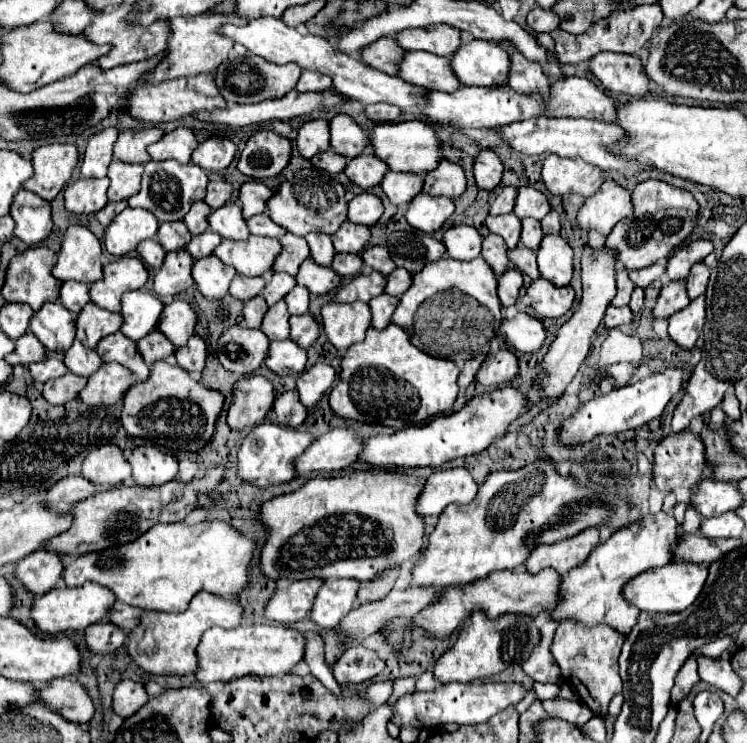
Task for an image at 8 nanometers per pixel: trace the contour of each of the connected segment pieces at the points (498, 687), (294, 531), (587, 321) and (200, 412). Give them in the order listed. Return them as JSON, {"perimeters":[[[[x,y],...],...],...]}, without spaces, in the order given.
{"perimeters":[[[[471,683],[471,685],[439,685],[431,693],[411,693],[397,701],[393,723],[399,727],[439,727],[445,723],[457,723],[457,725],[471,725],[471,723],[483,723],[495,713],[507,709],[509,705],[517,705],[527,695],[527,689],[521,683]]],[[[357,471],[351,475],[341,475],[341,477],[315,477],[309,479],[301,489],[287,493],[287,495],[279,495],[273,497],[269,501],[265,501],[265,505],[259,505],[259,523],[263,523],[269,531],[267,531],[267,541],[261,549],[261,557],[259,557],[259,569],[261,573],[271,579],[271,581],[279,581],[279,579],[289,579],[289,581],[301,581],[301,579],[355,579],[355,581],[369,581],[371,577],[375,577],[375,573],[381,573],[383,569],[391,569],[391,567],[401,567],[403,561],[415,559],[421,549],[423,549],[423,535],[425,535],[425,523],[423,517],[419,517],[415,513],[415,497],[419,493],[419,489],[423,487],[423,479],[417,481],[409,475],[399,475],[399,473],[383,473],[383,471]]],[[[585,245],[583,257],[581,257],[581,277],[583,277],[583,297],[577,307],[577,311],[567,319],[559,331],[557,339],[551,343],[549,351],[545,353],[541,361],[541,379],[535,381],[535,385],[527,391],[527,403],[529,407],[539,407],[541,403],[553,405],[565,391],[565,387],[571,383],[571,379],[577,375],[581,363],[585,361],[589,349],[591,349],[591,337],[595,335],[605,309],[609,307],[611,299],[615,297],[615,261],[617,261],[617,251],[607,249],[605,245],[599,249],[593,249]]],[[[157,361],[149,379],[133,385],[133,389],[125,393],[121,423],[129,437],[153,441],[169,451],[199,453],[205,445],[211,443],[215,435],[215,423],[223,403],[225,395],[221,391],[193,381],[189,373],[175,363]]]]}

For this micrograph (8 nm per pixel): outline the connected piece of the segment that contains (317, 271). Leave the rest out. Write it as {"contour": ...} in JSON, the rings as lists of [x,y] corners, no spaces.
{"contour":[[[307,259],[299,267],[297,285],[307,287],[315,295],[325,295],[341,285],[341,277],[331,267],[321,267],[313,259]]]}

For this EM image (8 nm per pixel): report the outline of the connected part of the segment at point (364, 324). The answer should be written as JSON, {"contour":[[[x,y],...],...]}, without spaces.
{"contour":[[[331,301],[321,309],[321,317],[327,339],[339,351],[345,351],[353,343],[363,341],[367,329],[371,327],[371,309],[363,301],[355,301],[349,305]]]}

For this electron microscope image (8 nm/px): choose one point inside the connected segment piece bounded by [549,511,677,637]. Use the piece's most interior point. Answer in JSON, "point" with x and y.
{"point":[589,595]}

